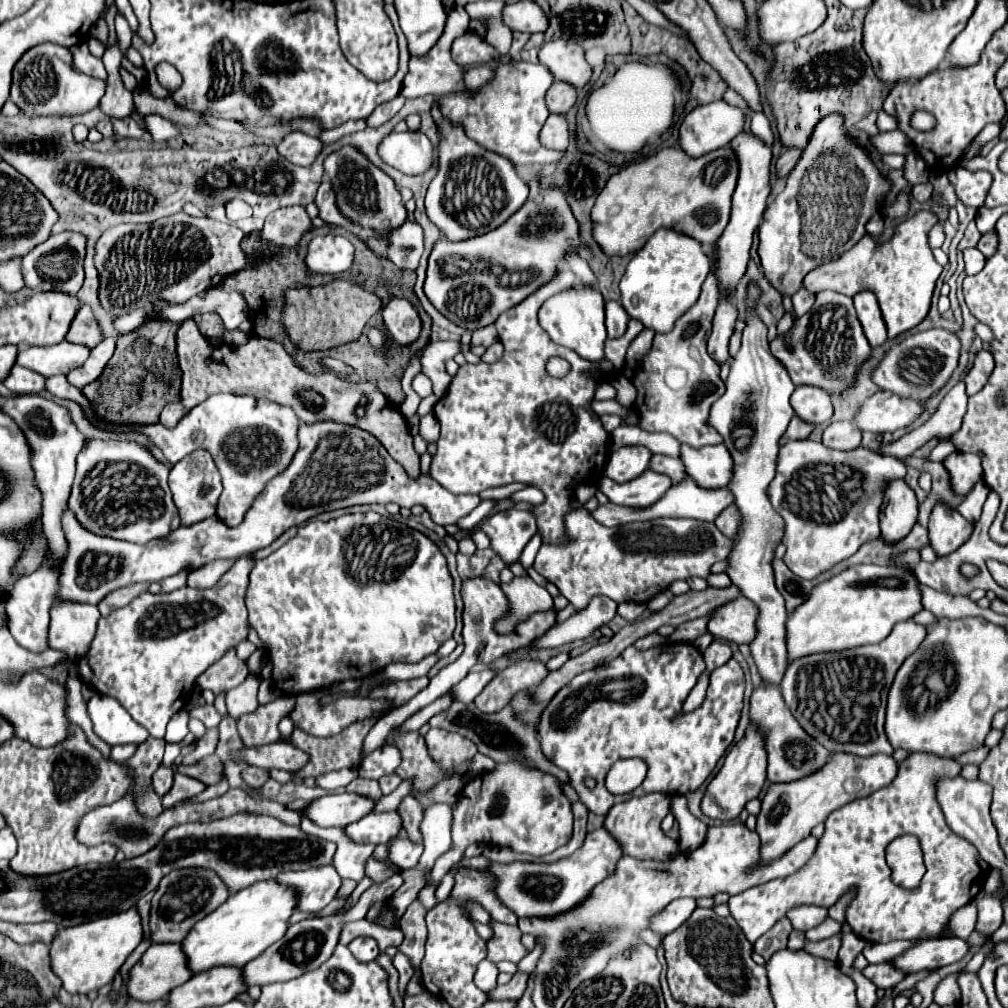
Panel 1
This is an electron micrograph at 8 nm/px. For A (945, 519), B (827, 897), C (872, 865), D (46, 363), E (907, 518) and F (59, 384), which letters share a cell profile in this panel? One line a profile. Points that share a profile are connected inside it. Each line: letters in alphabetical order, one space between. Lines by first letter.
A
B C
D
E
F

